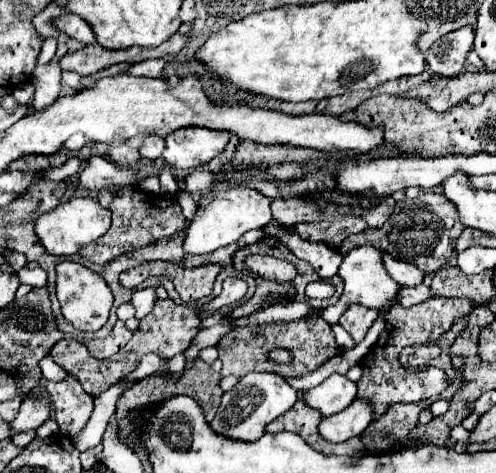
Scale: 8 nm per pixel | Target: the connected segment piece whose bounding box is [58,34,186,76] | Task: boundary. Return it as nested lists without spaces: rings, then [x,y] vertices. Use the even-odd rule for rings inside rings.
[[[174,34],[170,40],[162,42],[156,48],[142,48],[132,46],[128,50],[106,50],[100,44],[88,44],[76,52],[64,54],[58,64],[62,72],[76,72],[80,76],[90,76],[102,68],[108,68],[112,64],[134,64],[144,62],[148,58],[164,58],[166,54],[178,54],[186,44],[186,38],[180,34]]]

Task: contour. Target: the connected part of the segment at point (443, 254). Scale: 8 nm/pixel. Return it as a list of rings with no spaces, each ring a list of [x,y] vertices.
[[[422,192],[414,200],[404,198],[396,202],[394,214],[382,228],[366,228],[364,232],[346,238],[340,244],[338,252],[344,254],[348,248],[370,244],[390,252],[398,260],[416,264],[424,274],[432,274],[448,264],[450,254],[454,252],[454,240],[458,240],[464,228],[466,226],[462,224],[462,220],[458,220],[458,208],[454,208],[454,204],[450,204],[450,200],[442,196],[442,192]]]

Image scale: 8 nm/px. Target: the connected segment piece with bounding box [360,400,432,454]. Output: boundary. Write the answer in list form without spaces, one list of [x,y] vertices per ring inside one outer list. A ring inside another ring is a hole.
[[[432,400],[414,402],[414,404],[392,404],[386,414],[378,416],[370,428],[360,436],[370,454],[384,454],[394,450],[406,434],[418,424],[418,414],[422,408],[428,408]]]

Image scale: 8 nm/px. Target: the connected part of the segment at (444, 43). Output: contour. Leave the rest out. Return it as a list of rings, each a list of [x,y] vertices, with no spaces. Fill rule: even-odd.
[[[458,28],[458,32],[450,32],[436,40],[426,56],[428,68],[440,76],[456,76],[462,72],[466,54],[474,44],[474,28]]]

